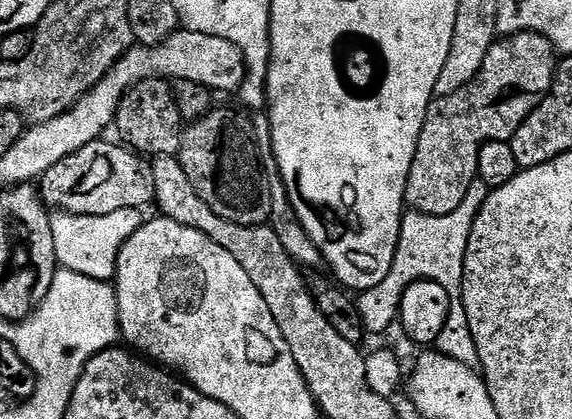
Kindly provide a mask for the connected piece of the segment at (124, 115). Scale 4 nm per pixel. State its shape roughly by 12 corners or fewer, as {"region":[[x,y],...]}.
{"region":[[149,78],[124,96],[116,131],[139,155],[177,155],[174,87]]}

